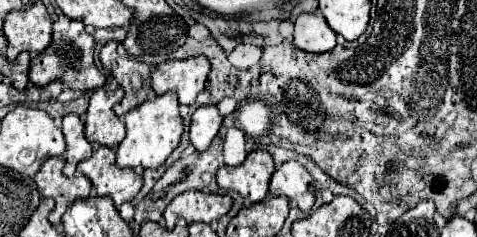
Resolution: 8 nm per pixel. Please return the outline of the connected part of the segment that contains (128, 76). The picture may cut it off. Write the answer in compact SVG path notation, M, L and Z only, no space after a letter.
M110 41L102 47L100 61L102 61L102 67L106 71L110 71L110 75L126 91L124 99L118 105L114 105L116 115L124 115L130 109L134 109L136 105L140 105L142 101L146 101L146 97L150 93L150 67L146 63L120 57L116 53L114 41Z

